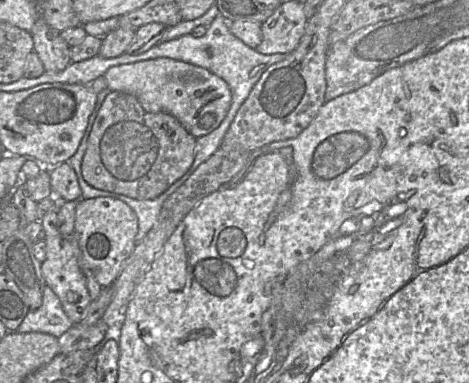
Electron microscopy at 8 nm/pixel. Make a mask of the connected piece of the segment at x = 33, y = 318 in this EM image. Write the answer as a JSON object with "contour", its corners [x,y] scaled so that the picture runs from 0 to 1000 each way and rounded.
{"contour":[[[100,744],[92,760],[87,799],[64,809],[34,864],[45,869],[92,867],[128,880],[156,849],[126,775]]]}

